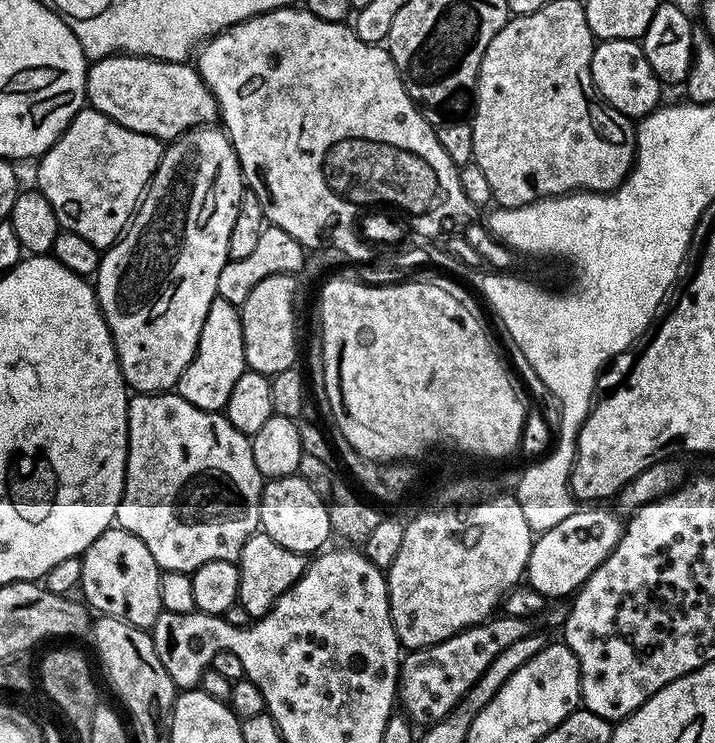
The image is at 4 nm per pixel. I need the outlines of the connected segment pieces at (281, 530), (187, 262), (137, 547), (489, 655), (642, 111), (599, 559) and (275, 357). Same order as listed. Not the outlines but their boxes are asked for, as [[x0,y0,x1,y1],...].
[[260,474,332,554],[94,126,245,394],[79,526,162,630],[398,615,533,726],[590,40,662,122],[526,506,624,598],[239,272,297,377]]

